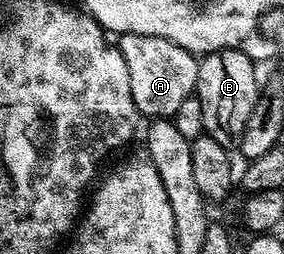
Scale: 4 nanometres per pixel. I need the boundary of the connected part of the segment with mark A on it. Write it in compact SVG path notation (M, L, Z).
M123 32L117 37L116 46L128 66L132 82L132 96L139 113L146 118L172 118L184 98L195 95L198 86L198 60L168 38L149 36L136 32Z

